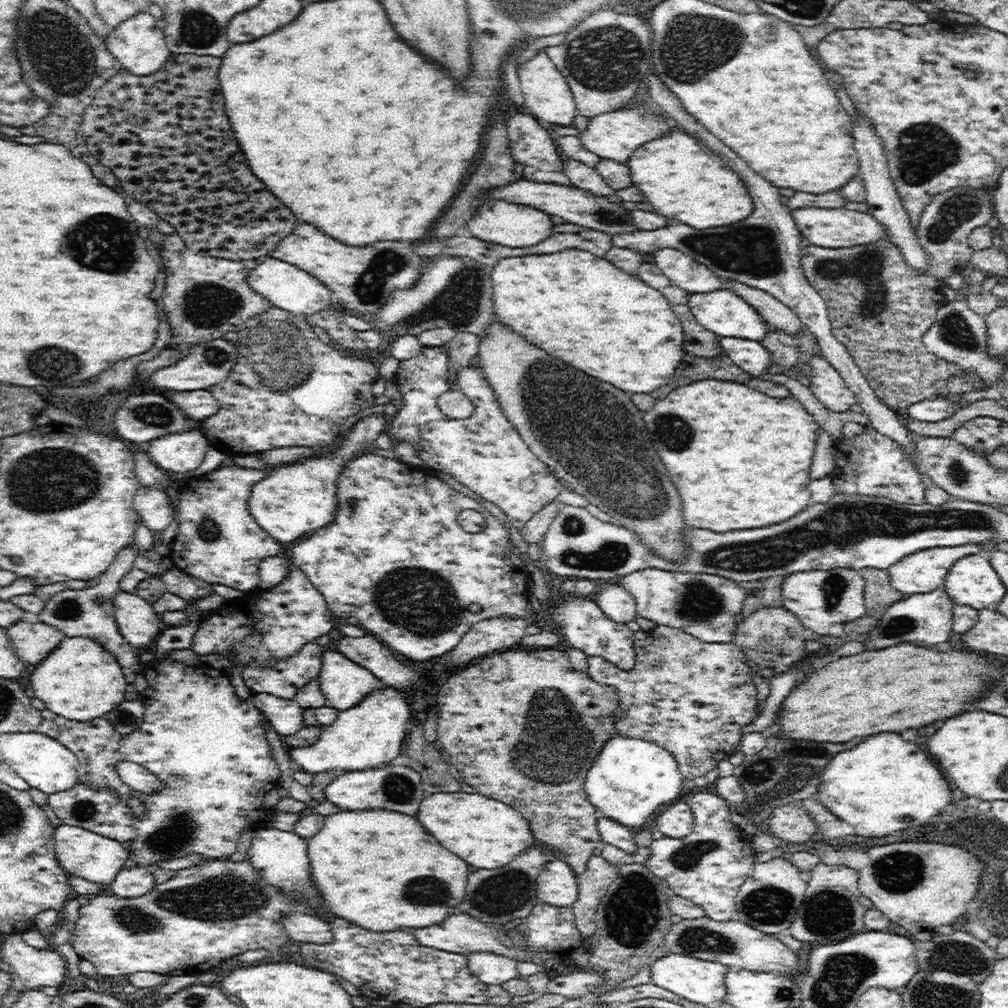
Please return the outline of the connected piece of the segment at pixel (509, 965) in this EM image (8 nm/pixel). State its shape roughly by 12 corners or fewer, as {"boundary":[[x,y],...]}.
{"boundary":[[472,952],[468,967],[484,984],[518,978],[517,961]]}

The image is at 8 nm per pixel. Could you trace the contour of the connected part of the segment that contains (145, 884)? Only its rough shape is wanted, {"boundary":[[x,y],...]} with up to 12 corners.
{"boundary":[[139,865],[122,868],[111,883],[120,898],[144,896],[154,875]]}

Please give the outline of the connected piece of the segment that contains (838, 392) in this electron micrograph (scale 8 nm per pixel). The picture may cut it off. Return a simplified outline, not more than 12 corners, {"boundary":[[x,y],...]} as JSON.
{"boundary":[[812,356],[812,394],[834,412],[856,397],[823,357]]}

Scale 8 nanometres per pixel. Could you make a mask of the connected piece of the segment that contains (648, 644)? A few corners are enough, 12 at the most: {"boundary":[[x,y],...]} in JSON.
{"boundary":[[658,625],[613,686],[620,736],[714,770],[758,716],[756,667],[734,642]]}

